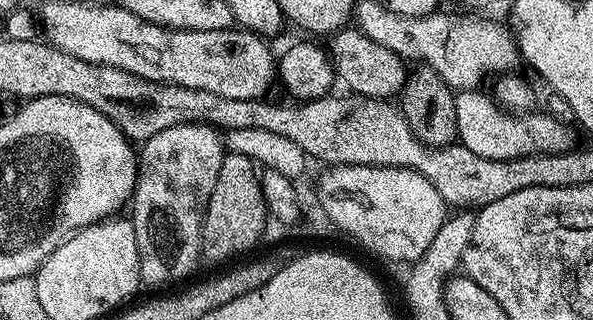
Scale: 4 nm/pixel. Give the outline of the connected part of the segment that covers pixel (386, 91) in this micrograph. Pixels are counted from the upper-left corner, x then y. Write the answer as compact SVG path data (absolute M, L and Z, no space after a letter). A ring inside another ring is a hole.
M347 26L333 33L328 40L328 55L334 66L335 77L341 83L343 80L353 95L367 96L373 100L390 100L397 97L406 85L407 61L392 54L392 50L369 40L357 27Z

